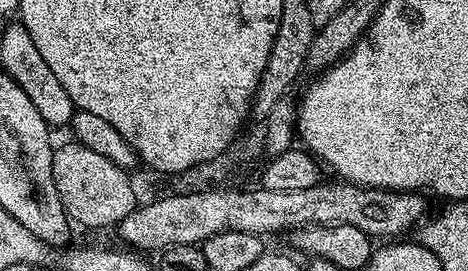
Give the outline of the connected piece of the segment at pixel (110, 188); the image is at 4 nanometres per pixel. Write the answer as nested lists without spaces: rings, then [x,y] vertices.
[[[68,142],[62,147],[58,146],[53,152],[53,180],[55,181],[55,189],[63,201],[65,214],[74,224],[82,223],[85,227],[116,228],[117,224],[123,221],[123,217],[130,215],[133,208],[139,203],[139,198],[137,199],[136,193],[133,192],[133,183],[129,180],[131,178],[130,172],[124,171],[111,161],[107,161],[107,157],[87,149],[82,143]]]

